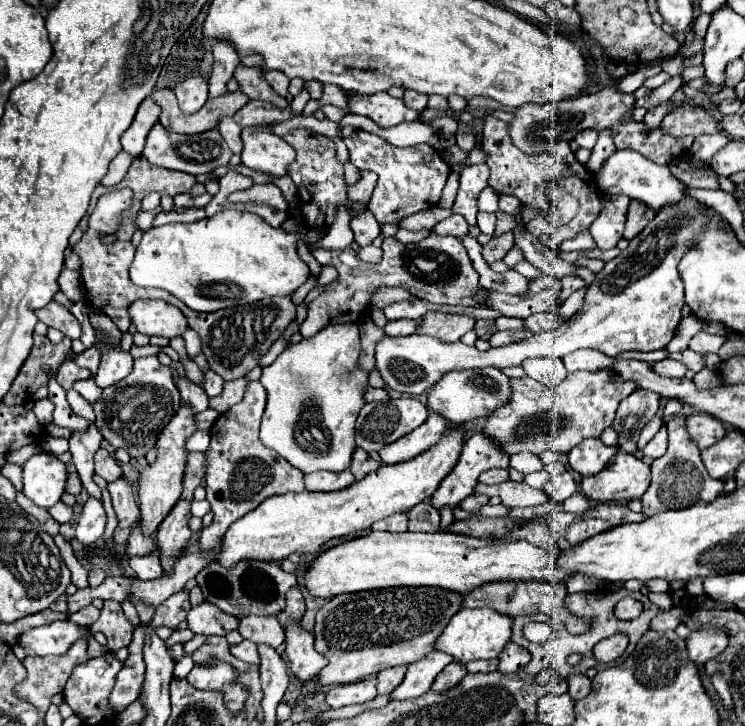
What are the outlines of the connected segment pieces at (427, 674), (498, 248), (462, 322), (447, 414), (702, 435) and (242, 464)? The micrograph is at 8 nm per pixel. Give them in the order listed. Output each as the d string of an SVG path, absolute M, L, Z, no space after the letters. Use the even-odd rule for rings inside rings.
M431 651L429 655L425 655L423 659L411 663L407 667L407 675L401 681L401 685L389 695L391 701L395 699L415 699L425 695L431 689L431 683L435 681L435 677L439 675L439 671L451 663L451 657L447 657L447 653L439 653L439 651Z
M503 233L501 237L491 237L491 241L487 245L483 245L483 257L487 259L489 265L493 265L495 261L503 259L505 253L513 247L513 233Z
M427 311L423 315L421 325L417 327L419 335L429 335L445 343L459 341L467 331L475 325L473 317L457 315L457 313L443 313L443 311Z
M499 369L451 371L427 393L427 407L435 413L441 413L447 421L457 425L489 417L493 411L507 405L509 401L511 401L511 379Z
M691 413L685 417L685 429L691 437L691 441L697 443L699 451L705 451L707 447L715 445L725 435L723 421L705 415L705 413Z
M251 381L245 389L245 397L241 403L233 405L227 413L223 413L215 425L211 427L211 445L207 453L207 475L205 489L207 501L211 503L211 511L215 519L209 527L201 531L201 545L219 545L219 537L227 531L227 527L239 517L253 511L261 501L271 495L283 493L299 493L303 491L303 473L291 467L283 457L275 451L267 449L259 441L259 423L265 411L265 389L259 381Z

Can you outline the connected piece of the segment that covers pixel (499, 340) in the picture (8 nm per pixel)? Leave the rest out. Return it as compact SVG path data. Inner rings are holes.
M497 331L491 335L489 343L491 343L491 347L503 347L503 345L509 345L509 343L515 343L515 341L521 341L527 337L531 337L531 333L527 333L527 331Z

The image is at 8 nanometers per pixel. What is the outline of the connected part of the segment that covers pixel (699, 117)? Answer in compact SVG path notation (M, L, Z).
M681 105L667 113L667 117L661 121L659 127L663 133L673 137L683 135L713 135L721 131L721 123L715 119L711 109L707 107L693 107L693 105Z

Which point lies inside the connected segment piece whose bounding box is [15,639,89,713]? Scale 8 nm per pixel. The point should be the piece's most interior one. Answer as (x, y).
(47, 676)

